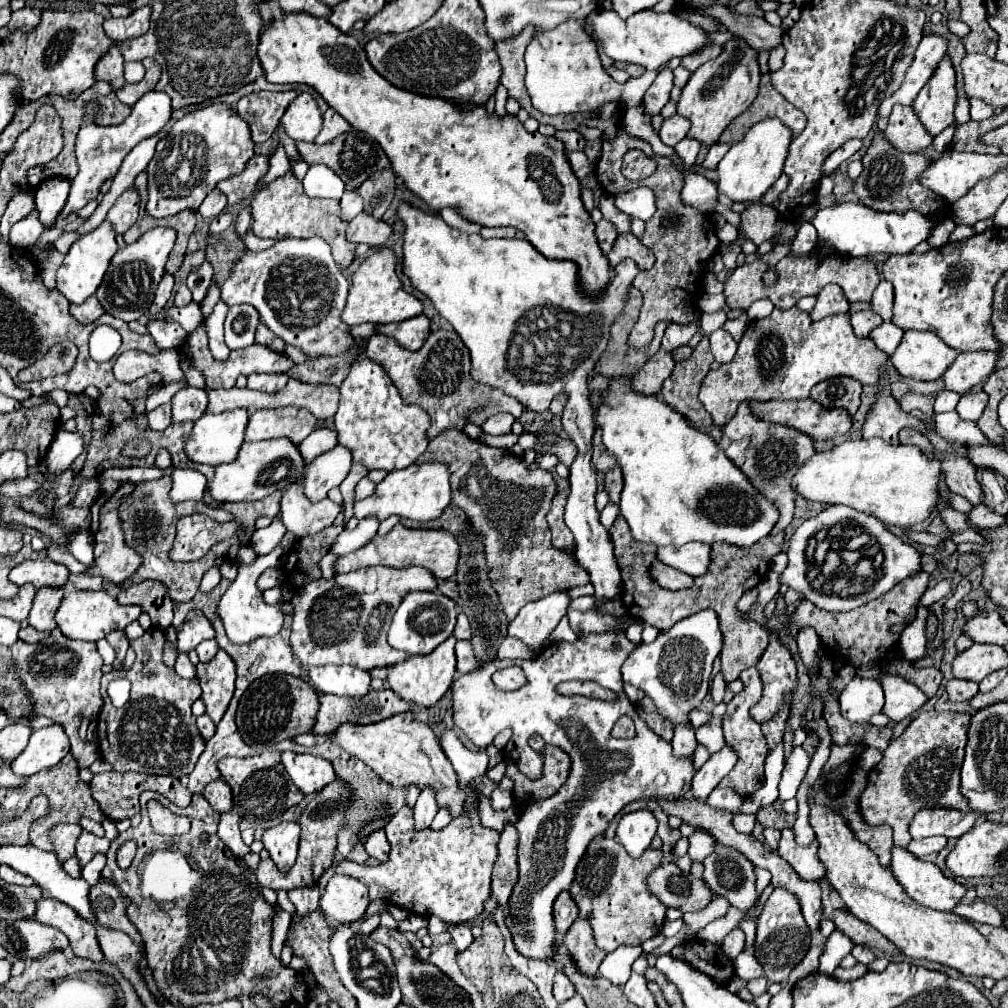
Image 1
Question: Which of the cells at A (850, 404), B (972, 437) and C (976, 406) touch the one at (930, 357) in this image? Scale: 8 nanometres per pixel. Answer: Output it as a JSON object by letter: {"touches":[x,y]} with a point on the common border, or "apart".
{"A":"apart","B":"apart","C":"apart"}

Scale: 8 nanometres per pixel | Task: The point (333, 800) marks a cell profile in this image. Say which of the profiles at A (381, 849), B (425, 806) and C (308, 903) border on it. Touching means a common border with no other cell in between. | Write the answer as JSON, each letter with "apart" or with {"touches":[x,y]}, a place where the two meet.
{"A":"apart","B":"apart","C":{"touches":[303,886]}}

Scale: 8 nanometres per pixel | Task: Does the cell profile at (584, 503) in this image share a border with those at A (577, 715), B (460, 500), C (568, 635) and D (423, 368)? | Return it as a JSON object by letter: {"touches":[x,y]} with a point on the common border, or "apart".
{"A":{"touches":[603,632]},"B":{"touches":[581,566]},"C":{"touches":[571,627]},"D":{"touches":[478,381]}}

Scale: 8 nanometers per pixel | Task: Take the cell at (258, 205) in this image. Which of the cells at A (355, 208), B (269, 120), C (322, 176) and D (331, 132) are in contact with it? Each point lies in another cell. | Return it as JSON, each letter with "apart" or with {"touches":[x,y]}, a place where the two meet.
{"A":{"touches":[339,214]},"B":"apart","C":{"touches":[316,197]},"D":"apart"}

